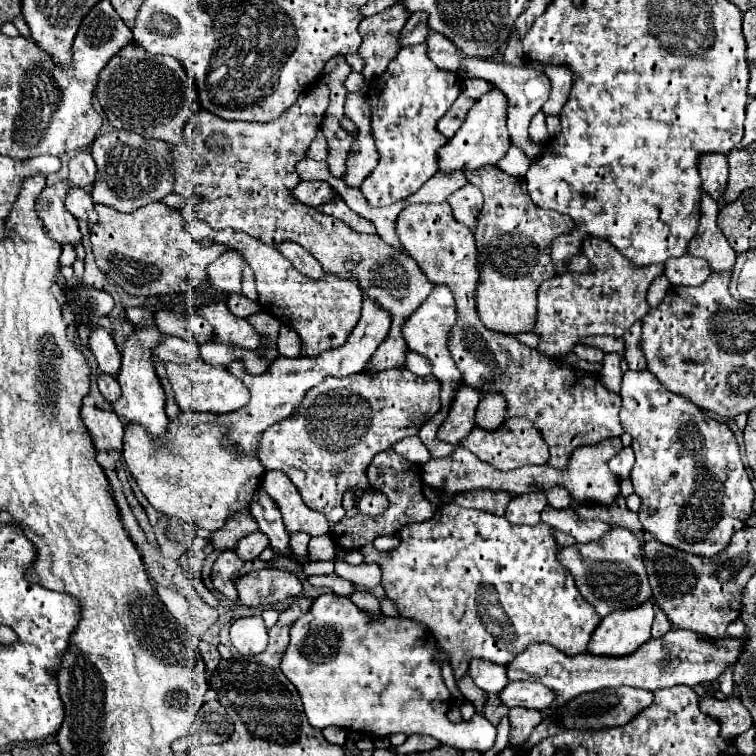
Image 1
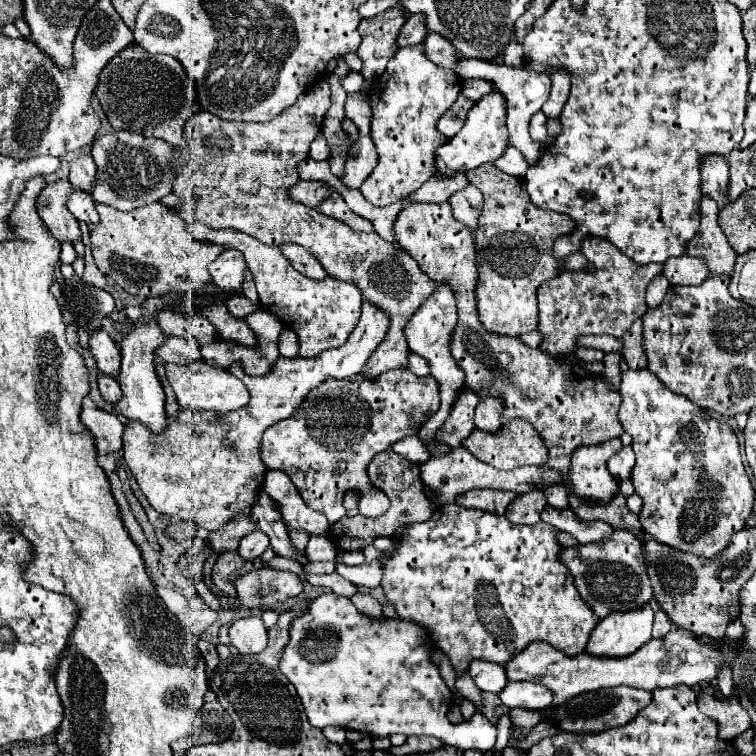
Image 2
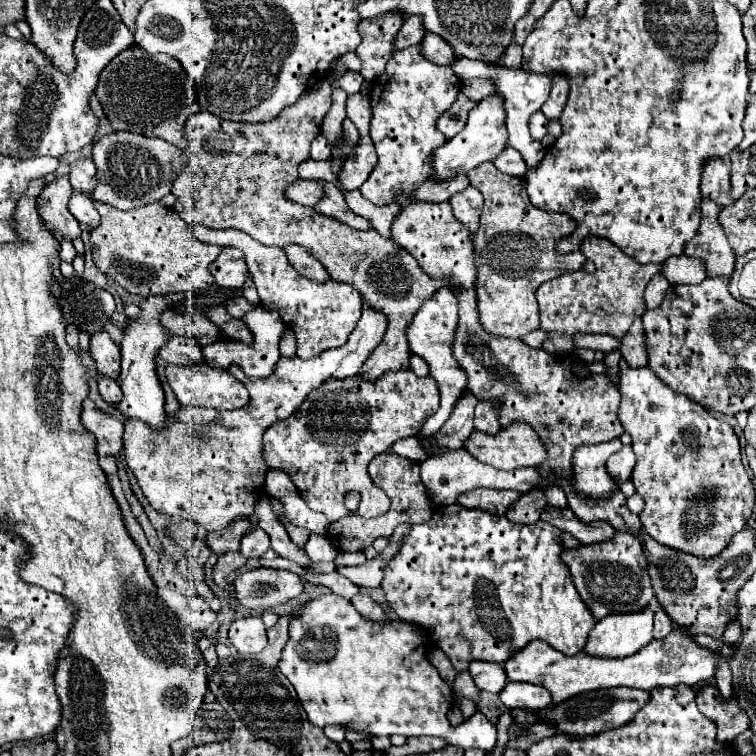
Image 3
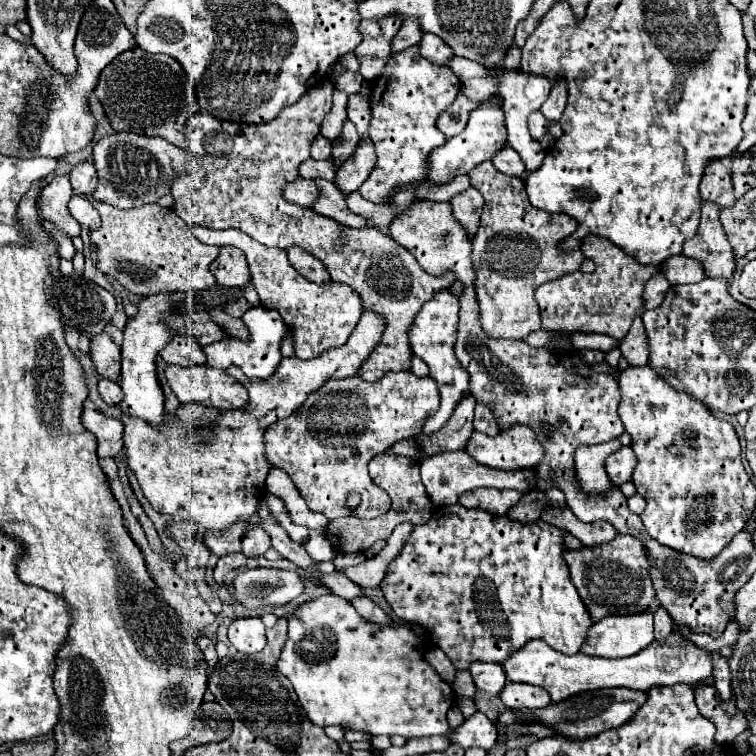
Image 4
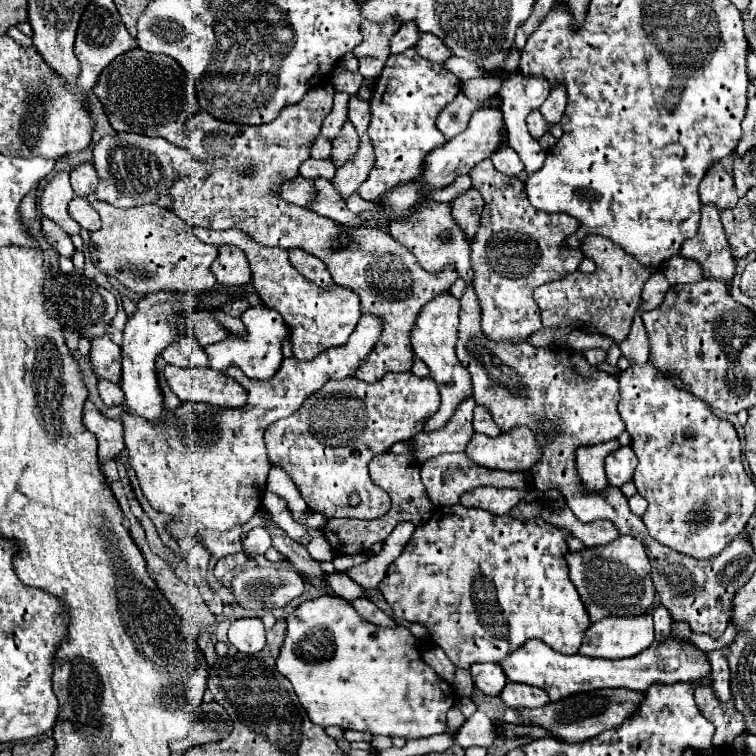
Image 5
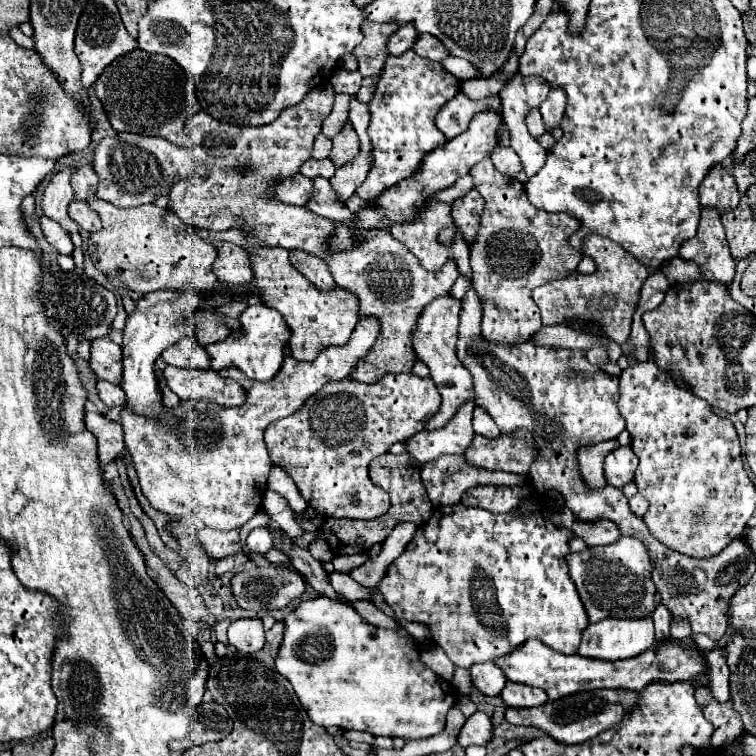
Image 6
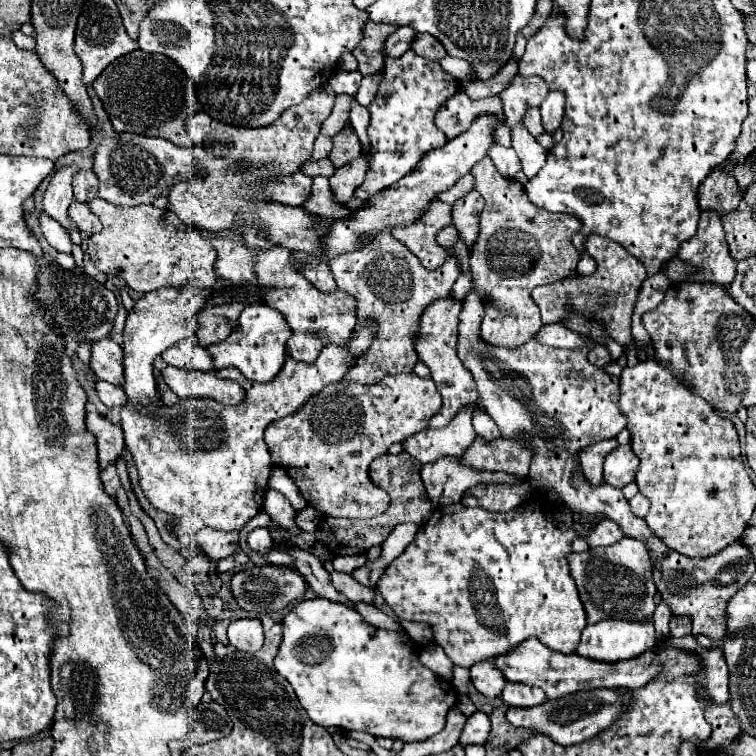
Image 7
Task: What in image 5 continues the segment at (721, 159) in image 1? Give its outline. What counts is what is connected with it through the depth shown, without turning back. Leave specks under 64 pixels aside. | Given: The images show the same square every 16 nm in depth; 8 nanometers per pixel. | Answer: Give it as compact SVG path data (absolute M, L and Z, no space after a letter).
M716 162L714 166L710 166L708 174L704 176L700 184L700 202L716 206L720 212L734 208L738 204L730 170L722 162Z

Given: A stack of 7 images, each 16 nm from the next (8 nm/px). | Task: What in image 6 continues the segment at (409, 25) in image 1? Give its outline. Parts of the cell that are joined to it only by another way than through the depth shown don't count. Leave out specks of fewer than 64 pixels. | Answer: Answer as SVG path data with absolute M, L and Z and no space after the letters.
M406 24L404 28L398 28L398 30L392 34L392 38L388 40L388 54L390 54L390 56L400 56L400 54L404 54L404 52L414 44L416 34L418 34L418 32L412 28L412 24Z

